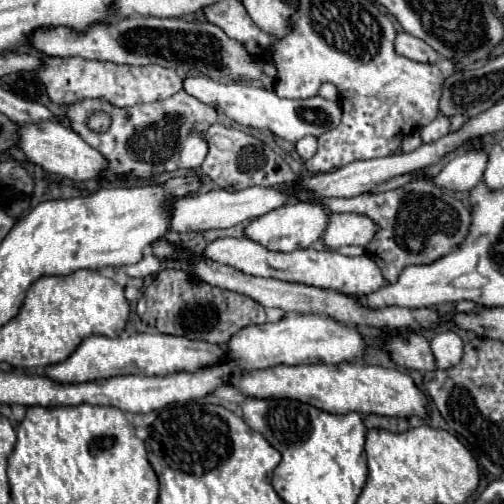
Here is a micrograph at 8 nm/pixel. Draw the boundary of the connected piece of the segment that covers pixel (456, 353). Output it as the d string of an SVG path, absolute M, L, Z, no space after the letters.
M443 331L431 339L431 351L435 355L437 369L449 369L461 361L463 341L455 331Z

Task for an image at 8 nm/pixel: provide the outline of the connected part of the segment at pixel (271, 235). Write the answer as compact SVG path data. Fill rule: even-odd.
M303 201L295 205L283 205L275 211L261 215L245 229L245 235L271 251L295 251L307 249L313 243L317 243L323 237L327 225L329 225L329 211L317 201Z

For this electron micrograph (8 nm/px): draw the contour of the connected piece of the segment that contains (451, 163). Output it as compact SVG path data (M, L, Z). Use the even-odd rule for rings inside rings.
M485 149L461 151L453 159L449 159L439 175L435 177L435 185L451 189L451 191L469 191L483 179L483 171L487 165Z

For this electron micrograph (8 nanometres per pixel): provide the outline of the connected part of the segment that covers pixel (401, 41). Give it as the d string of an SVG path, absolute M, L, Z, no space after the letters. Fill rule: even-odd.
M399 33L395 39L395 51L407 59L419 61L419 63L435 63L439 61L439 53L427 45L423 39L413 37L409 33Z

